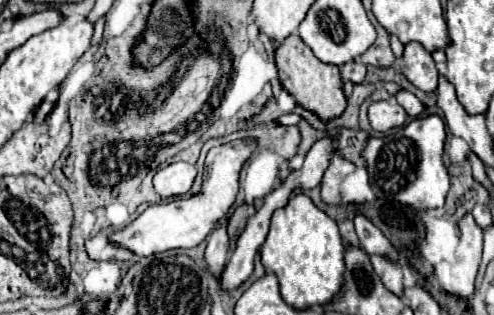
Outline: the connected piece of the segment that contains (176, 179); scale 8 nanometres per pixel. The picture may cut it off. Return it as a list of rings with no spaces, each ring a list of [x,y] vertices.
[[[175,162],[175,164],[169,164],[169,166],[161,168],[155,174],[153,184],[155,184],[155,190],[161,198],[185,196],[193,186],[195,176],[197,176],[197,168],[193,164]]]

